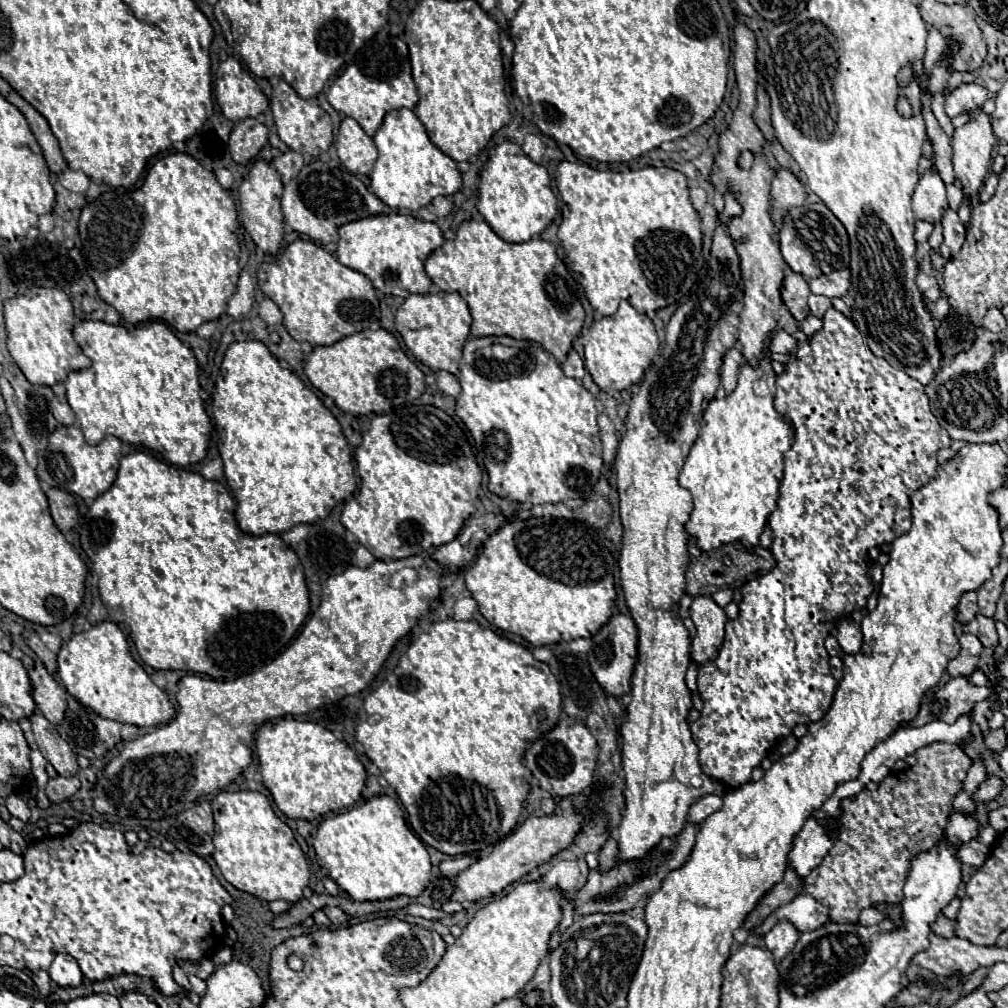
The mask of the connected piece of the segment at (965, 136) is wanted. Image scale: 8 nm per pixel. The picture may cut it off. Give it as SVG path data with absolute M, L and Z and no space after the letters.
M981 109L969 111L969 115L973 115L973 121L969 121L961 129L955 129L955 133L953 133L953 165L955 165L955 175L963 185L963 195L965 195L957 213L959 213L959 219L965 227L971 221L971 199L975 199L979 195L979 189L983 187L983 179L987 177L989 165L991 165L991 151L997 141L995 133L991 129L989 117L985 113L981 113Z

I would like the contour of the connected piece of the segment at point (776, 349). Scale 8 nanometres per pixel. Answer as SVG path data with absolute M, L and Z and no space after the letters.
M783 329L777 331L775 339L771 341L771 351L773 353L785 353L785 351L795 351L797 349L797 339L793 335L787 335Z

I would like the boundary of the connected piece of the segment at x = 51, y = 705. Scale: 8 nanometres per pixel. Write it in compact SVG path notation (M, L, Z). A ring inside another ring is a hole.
M35 663L35 667L29 671L29 677L33 681L33 699L39 707L39 711L53 725L59 725L63 721L65 709L67 709L65 689L47 673L43 663Z

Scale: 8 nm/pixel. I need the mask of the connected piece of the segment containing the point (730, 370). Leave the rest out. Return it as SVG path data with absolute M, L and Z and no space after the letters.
M731 347L731 349L723 355L723 365L721 365L721 387L725 389L725 393L731 393L731 391L735 389L741 361L745 361L745 357L743 357L743 353L741 353L737 347Z

